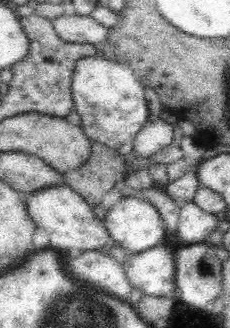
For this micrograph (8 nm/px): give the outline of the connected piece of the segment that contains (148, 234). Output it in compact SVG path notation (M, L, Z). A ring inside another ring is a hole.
M122 197L119 202L107 209L106 216L103 219L108 235L115 241L114 244L123 248L128 255L148 250L164 241L166 230L160 218L160 213L153 204L146 202L143 197Z

